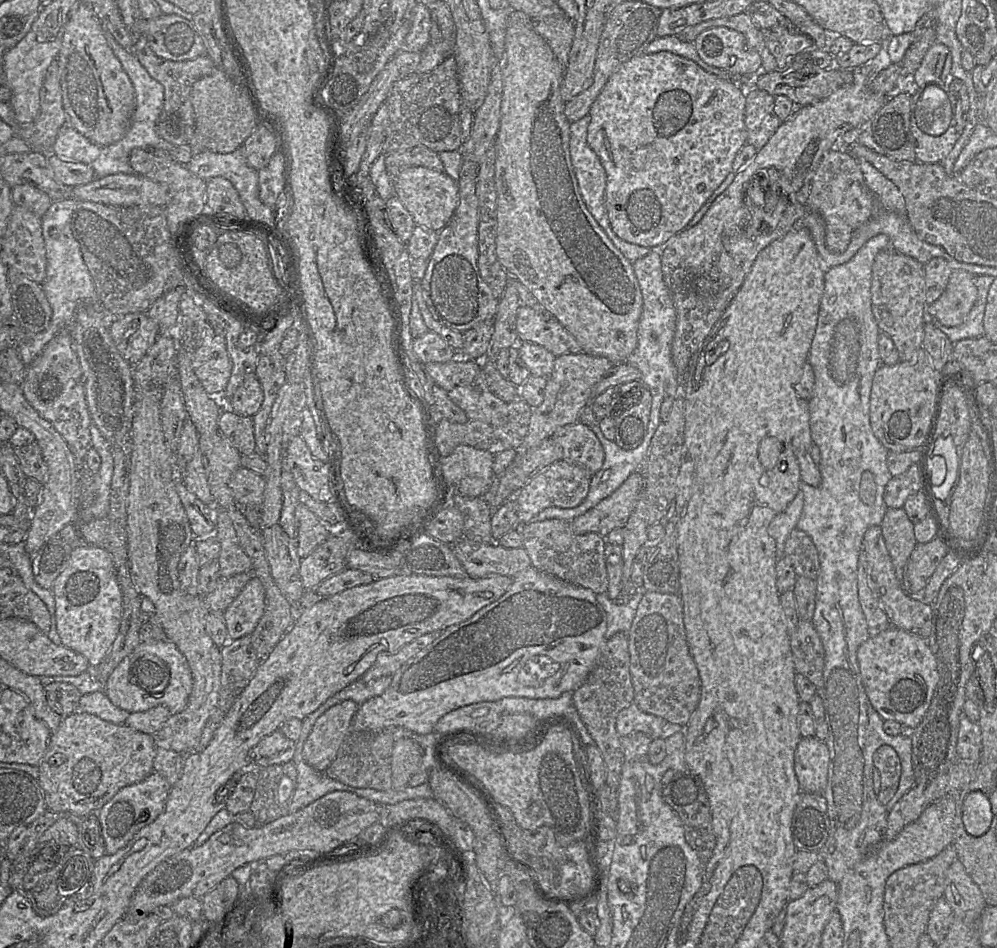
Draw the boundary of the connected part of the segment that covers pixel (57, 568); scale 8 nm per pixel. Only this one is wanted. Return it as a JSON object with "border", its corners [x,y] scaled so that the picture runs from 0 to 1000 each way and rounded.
{"border":[[[59,562],[42,575],[32,588],[33,607],[39,618],[52,622],[56,610],[67,596],[73,578]]]}

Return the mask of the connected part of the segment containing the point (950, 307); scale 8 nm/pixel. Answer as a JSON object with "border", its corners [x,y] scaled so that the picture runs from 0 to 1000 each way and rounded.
{"border":[[[955,286],[945,311],[929,324],[930,334],[949,345],[963,344],[977,323],[980,309],[975,289]]]}

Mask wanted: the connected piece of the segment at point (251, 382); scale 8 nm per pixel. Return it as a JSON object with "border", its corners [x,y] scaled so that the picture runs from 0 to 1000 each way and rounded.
{"border":[[[255,393],[247,397],[230,423],[229,430],[243,438],[254,440],[264,425],[264,411]]]}

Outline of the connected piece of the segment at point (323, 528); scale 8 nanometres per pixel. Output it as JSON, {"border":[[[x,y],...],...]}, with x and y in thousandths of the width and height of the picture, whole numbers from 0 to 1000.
{"border":[[[305,532],[296,537],[296,580],[302,591],[333,563],[333,558],[324,552]]]}

